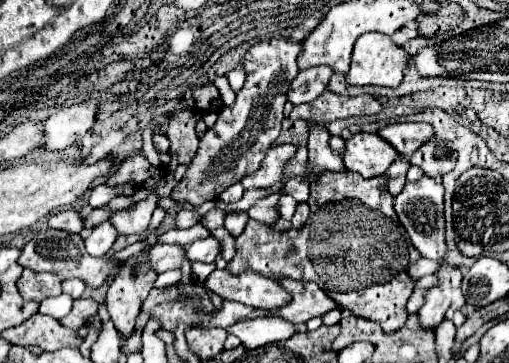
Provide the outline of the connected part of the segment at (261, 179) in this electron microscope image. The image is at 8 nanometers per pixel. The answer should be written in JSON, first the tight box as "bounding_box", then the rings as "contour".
{"bounding_box":[241,145,297,189],"contour":[[[275,145],[275,147],[271,147],[271,151],[267,151],[261,167],[253,175],[243,177],[241,185],[245,189],[275,185],[277,181],[283,179],[285,163],[295,155],[295,149],[297,147],[291,147],[291,145]]]}

